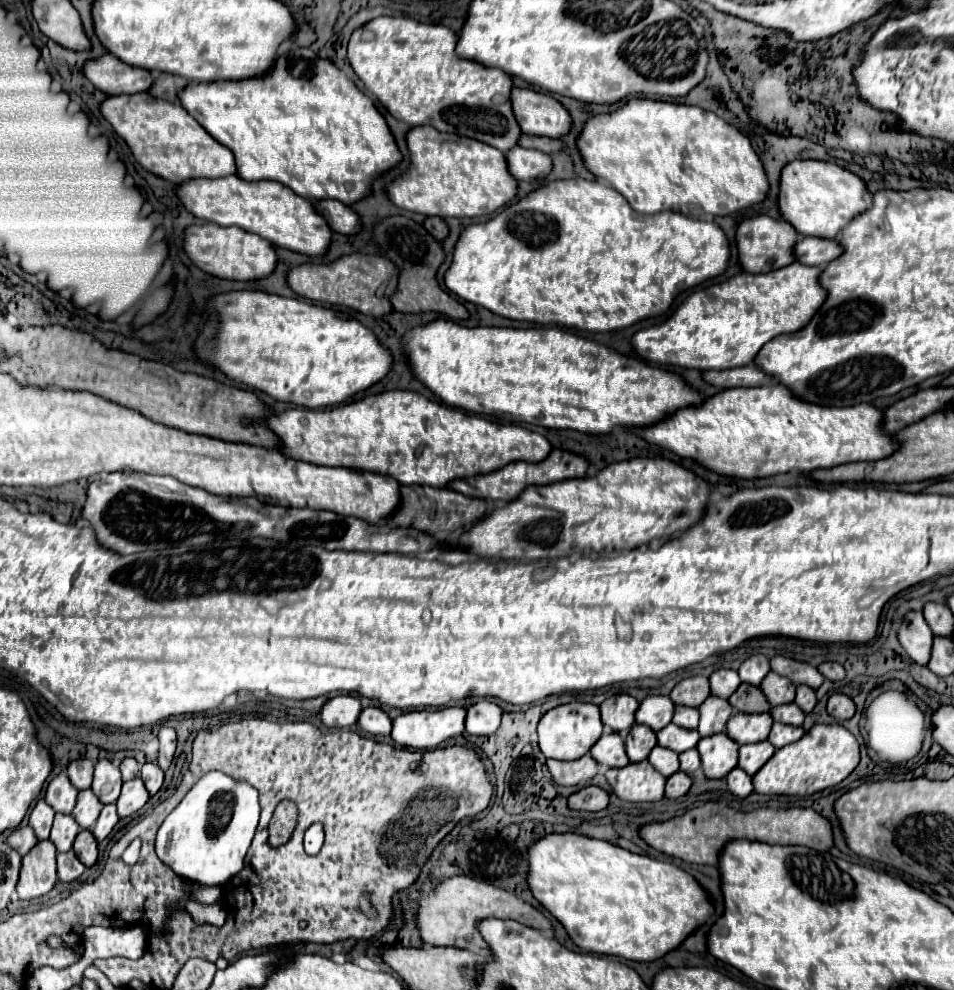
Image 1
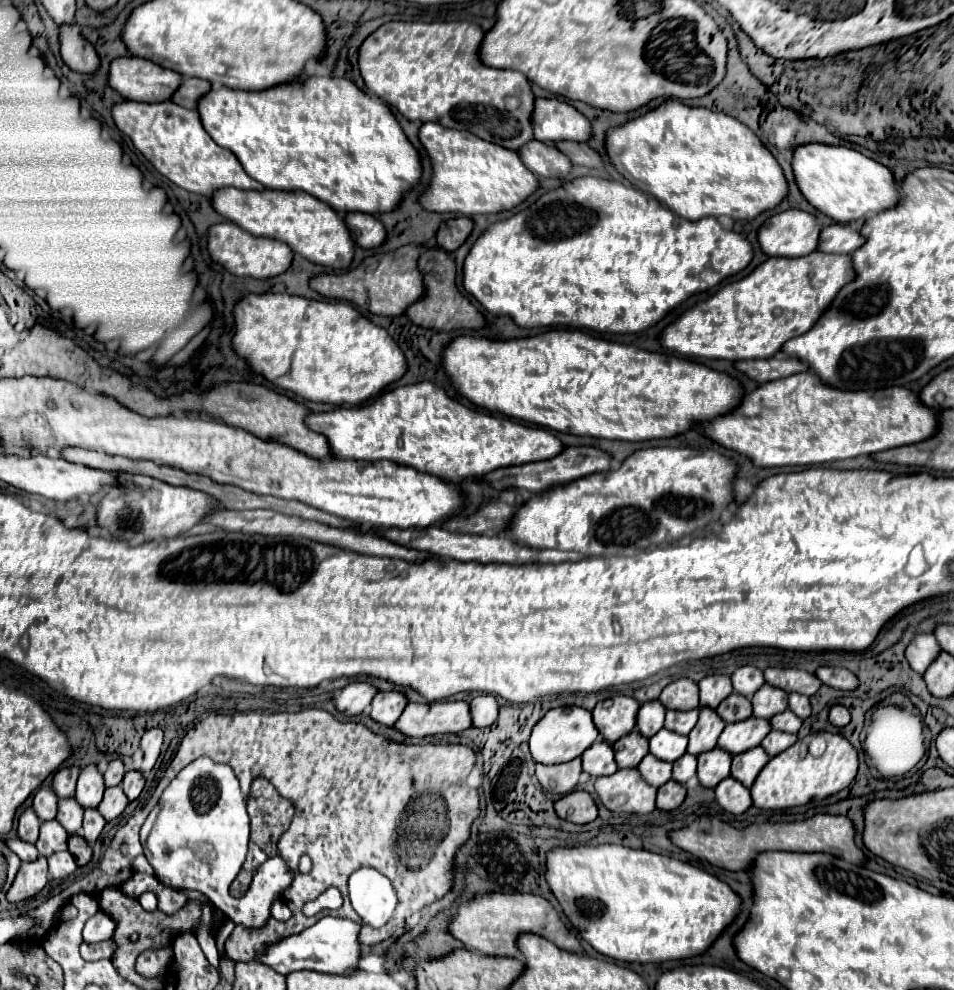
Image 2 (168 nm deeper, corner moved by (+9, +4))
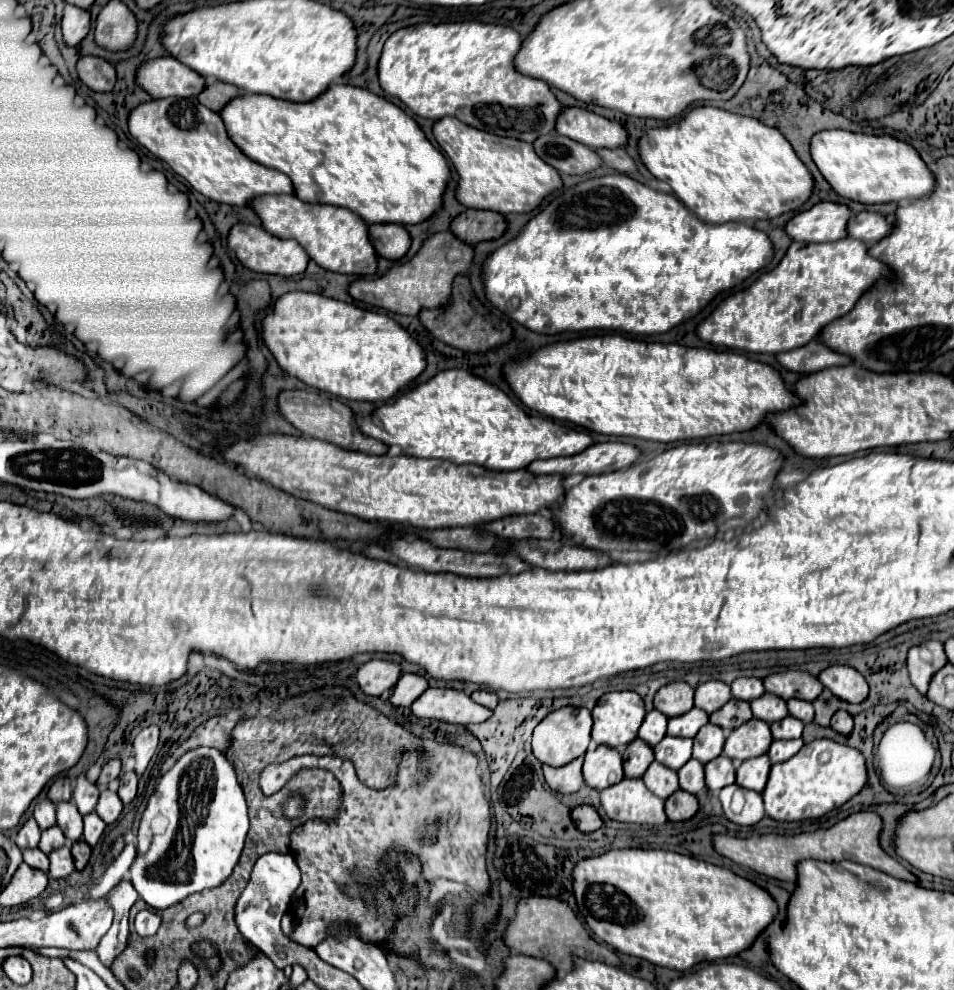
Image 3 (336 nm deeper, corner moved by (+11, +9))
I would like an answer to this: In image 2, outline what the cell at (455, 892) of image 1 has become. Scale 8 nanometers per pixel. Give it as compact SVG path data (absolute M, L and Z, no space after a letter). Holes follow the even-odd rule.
M477 893L469 903L461 903L455 917L447 925L447 933L465 945L465 949L479 951L481 955L507 955L517 957L515 937L523 931L537 933L565 951L581 951L579 939L559 919L559 913L549 901L525 893Z

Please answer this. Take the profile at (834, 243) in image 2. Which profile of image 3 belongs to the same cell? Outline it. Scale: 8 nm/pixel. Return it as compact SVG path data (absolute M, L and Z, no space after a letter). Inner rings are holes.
M861 212L849 222L849 236L859 238L873 246L893 232L893 222L889 222L881 212Z

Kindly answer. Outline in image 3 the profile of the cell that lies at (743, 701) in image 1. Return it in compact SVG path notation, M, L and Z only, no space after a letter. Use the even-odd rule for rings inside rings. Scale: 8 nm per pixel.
M731 698L721 710L711 714L711 724L721 726L723 730L735 730L753 718L749 702L741 702Z

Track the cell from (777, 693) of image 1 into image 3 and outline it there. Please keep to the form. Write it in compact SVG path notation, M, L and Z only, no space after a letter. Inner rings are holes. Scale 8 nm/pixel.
M763 694L761 698L753 700L751 710L753 710L753 716L757 720L763 720L767 724L779 722L781 718L785 718L789 714L787 712L787 702L781 700L779 696L773 696L773 694Z

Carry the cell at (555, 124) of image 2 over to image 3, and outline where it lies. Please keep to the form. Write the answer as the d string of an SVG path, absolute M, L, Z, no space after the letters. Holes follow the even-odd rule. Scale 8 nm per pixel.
M565 108L557 120L557 132L589 148L625 148L629 132L613 120L583 108Z

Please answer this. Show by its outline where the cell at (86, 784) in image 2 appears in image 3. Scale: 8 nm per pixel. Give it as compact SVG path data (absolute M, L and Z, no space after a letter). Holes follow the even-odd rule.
M79 776L77 786L73 790L73 802L75 802L77 810L85 816L95 810L97 800L99 800L99 788L95 784L91 784L85 776Z

